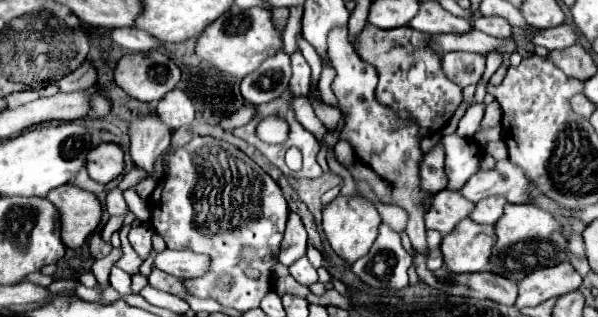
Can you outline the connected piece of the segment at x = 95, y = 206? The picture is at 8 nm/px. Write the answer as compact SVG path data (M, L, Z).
M64 184L52 190L46 198L60 210L62 242L68 248L78 250L86 238L100 228L104 206L94 192L82 190L74 184Z

